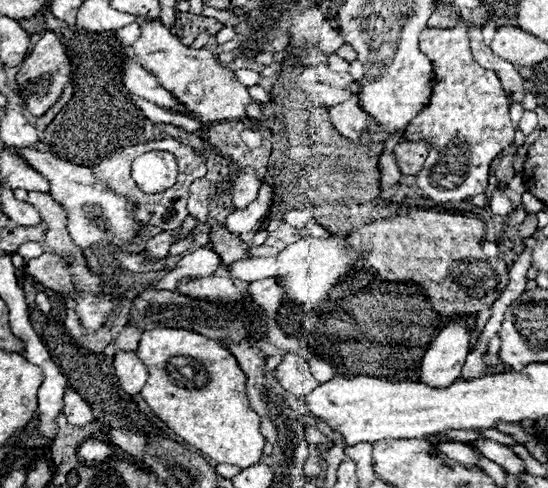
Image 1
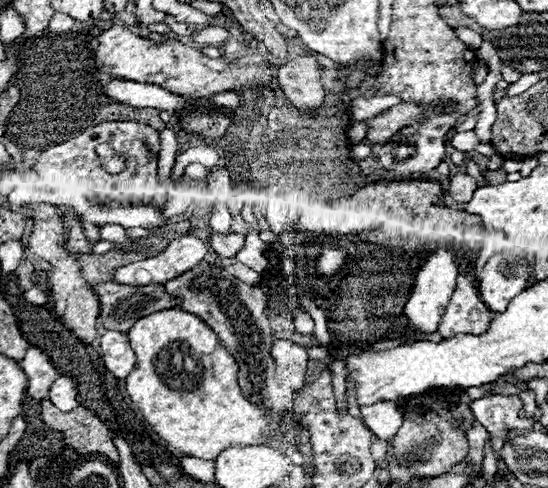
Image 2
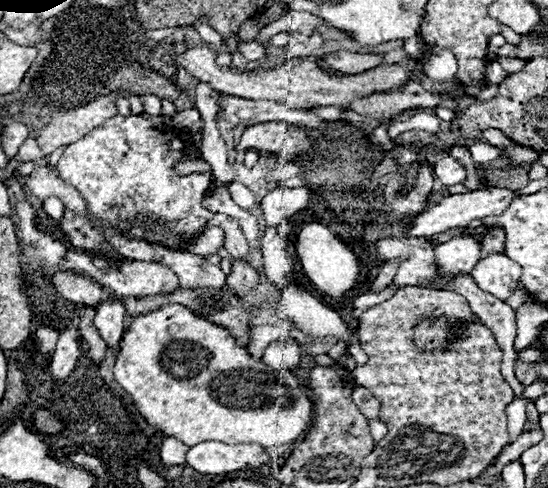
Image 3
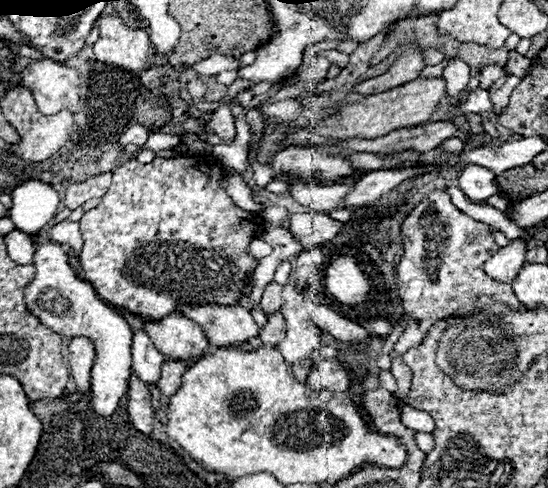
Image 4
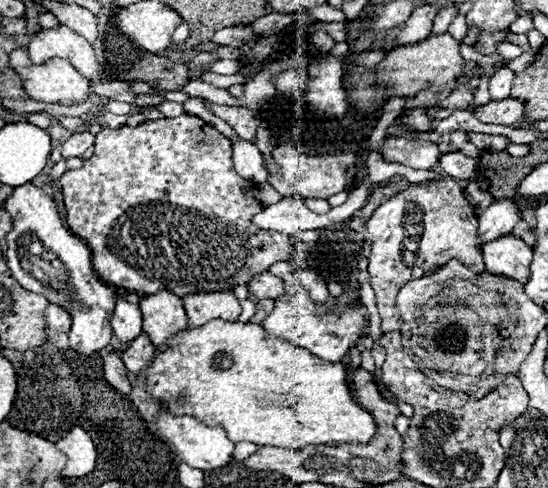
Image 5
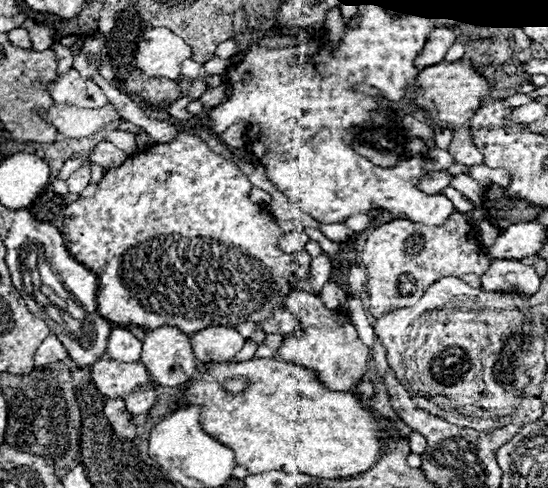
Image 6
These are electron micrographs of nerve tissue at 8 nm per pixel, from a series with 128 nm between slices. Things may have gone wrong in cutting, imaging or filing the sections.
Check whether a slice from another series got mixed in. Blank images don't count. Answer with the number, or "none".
none

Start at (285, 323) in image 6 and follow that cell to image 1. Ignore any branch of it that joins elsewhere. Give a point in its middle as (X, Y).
(246, 187)

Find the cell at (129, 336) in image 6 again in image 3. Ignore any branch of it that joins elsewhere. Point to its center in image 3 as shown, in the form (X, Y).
(111, 315)

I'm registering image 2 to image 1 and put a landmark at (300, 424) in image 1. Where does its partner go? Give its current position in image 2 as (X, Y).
(289, 406)

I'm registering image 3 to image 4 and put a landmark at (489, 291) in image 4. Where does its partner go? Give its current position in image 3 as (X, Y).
(449, 268)

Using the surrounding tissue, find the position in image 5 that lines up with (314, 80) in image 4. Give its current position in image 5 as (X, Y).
(301, 54)

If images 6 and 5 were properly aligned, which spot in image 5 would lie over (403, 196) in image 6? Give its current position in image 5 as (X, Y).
(402, 169)

